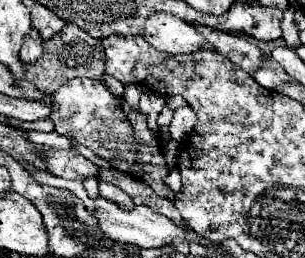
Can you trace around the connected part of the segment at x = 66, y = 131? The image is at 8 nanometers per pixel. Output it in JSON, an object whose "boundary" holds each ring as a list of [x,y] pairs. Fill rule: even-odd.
{"boundary":[[[71,79],[55,95],[51,97],[53,113],[49,119],[55,125],[55,131],[75,139],[79,145],[95,151],[101,159],[109,161],[109,165],[117,171],[131,173],[145,181],[157,195],[173,195],[169,187],[165,187],[163,177],[169,173],[163,157],[163,147],[159,137],[147,127],[147,117],[135,109],[129,109],[123,97],[109,93],[109,89],[101,81],[93,79]],[[59,113],[65,113],[61,117]]]}

